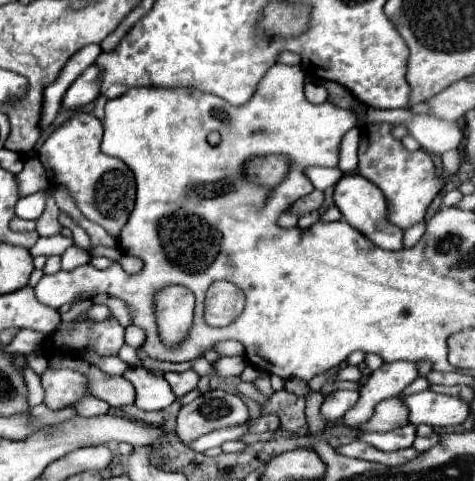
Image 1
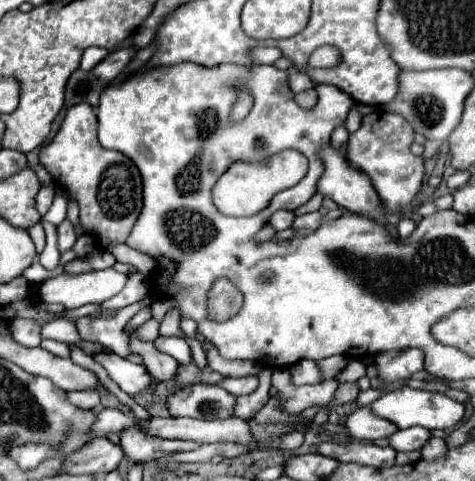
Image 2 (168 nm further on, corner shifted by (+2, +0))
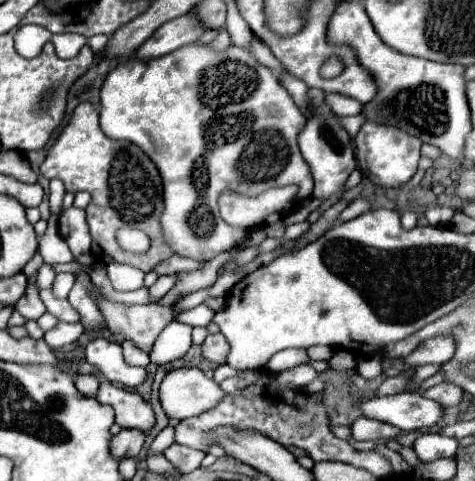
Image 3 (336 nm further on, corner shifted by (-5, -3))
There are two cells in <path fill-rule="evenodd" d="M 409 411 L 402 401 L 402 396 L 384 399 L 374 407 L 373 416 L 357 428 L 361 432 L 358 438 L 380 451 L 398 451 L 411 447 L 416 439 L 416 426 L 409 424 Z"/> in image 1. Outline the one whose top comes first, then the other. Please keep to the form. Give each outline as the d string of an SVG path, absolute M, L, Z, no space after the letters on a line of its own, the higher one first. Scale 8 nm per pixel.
M402 396L384 399L374 407L373 416L359 425L362 432L389 432L409 424L409 411Z
M408 424L389 432L362 432L358 438L380 451L398 451L413 445L416 439L416 426Z

